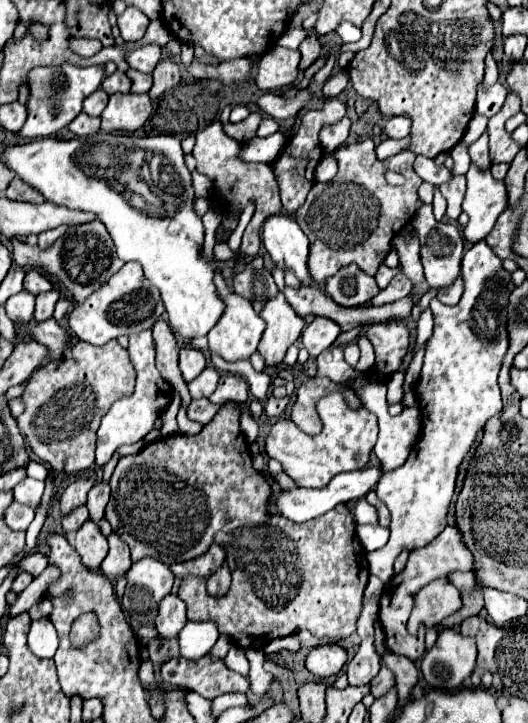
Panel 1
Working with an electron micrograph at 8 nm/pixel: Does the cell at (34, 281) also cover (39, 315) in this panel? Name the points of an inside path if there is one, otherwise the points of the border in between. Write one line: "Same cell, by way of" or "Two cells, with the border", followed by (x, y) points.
Two cells, with the border (35, 296), (39, 295), (40, 293), (51, 291), (55, 286)

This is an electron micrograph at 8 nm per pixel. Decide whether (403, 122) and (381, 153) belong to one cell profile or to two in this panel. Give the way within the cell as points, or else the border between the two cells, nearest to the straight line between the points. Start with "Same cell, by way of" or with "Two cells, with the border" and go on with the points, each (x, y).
Two cells, with the border (388, 139), (399, 141), (410, 136)

